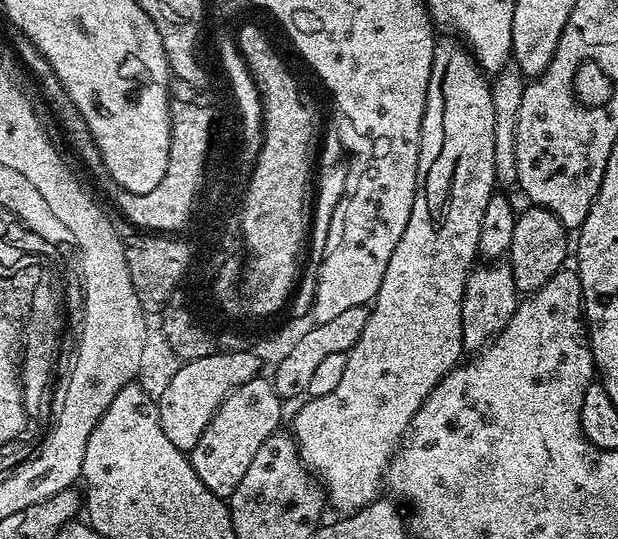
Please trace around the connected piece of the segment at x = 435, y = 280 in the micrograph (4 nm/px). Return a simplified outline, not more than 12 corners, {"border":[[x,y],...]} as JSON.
{"border":[[435,42],[409,223],[337,391],[293,436],[330,508],[380,496],[465,353],[497,189],[492,82]]}

